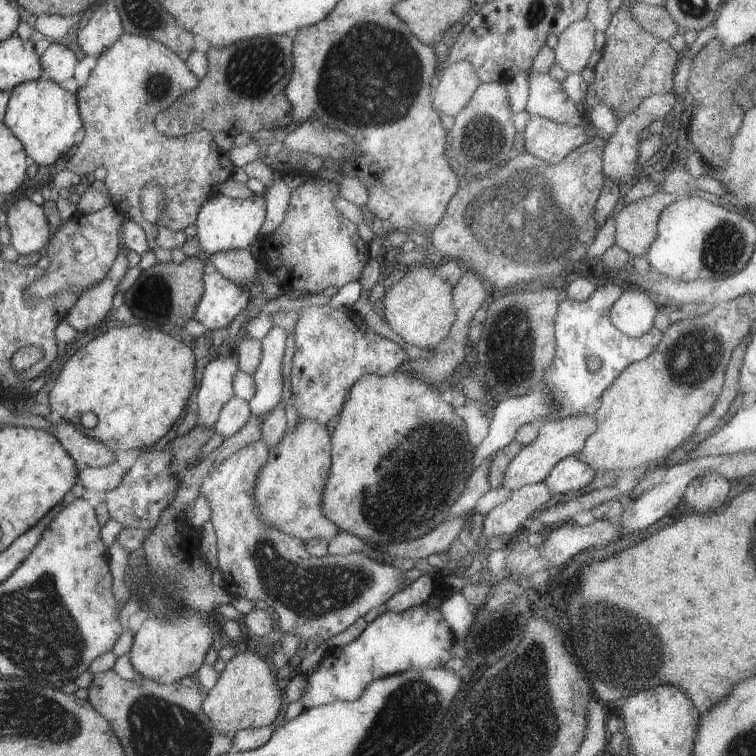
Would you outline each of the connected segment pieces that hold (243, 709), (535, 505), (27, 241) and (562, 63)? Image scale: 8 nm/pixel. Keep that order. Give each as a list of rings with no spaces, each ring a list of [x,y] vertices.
[[[241,651],[225,663],[213,688],[207,691],[201,710],[219,734],[232,736],[244,728],[264,727],[271,724],[284,709],[285,702],[281,689],[282,682],[271,674],[263,658],[255,656],[253,652]]]
[[[543,482],[512,490],[505,502],[491,508],[483,517],[481,536],[502,535],[510,541],[520,536],[525,518],[553,500],[551,490]]]
[[[19,199],[6,210],[10,245],[19,256],[38,253],[48,243],[52,230],[42,206],[30,199]]]
[[[581,19],[568,24],[567,28],[556,36],[557,42],[553,52],[554,64],[566,73],[580,73],[583,68],[591,66],[595,58],[594,26]]]

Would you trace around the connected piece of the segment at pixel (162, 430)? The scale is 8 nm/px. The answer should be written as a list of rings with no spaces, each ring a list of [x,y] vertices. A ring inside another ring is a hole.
[[[130,325],[123,328],[111,328],[105,334],[93,338],[83,348],[78,348],[61,368],[55,384],[48,392],[48,402],[52,416],[71,422],[75,430],[85,434],[101,444],[106,444],[111,452],[130,448],[153,446],[167,431],[173,422],[181,416],[183,408],[194,386],[195,358],[189,346],[172,333],[164,334],[157,328]],[[85,413],[95,414],[97,423],[91,429],[79,423],[79,417]]]

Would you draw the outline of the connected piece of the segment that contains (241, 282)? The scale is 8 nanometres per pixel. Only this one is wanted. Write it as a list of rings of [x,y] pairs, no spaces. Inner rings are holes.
[[[249,248],[221,250],[207,256],[216,271],[237,286],[251,286],[257,282],[257,259],[249,253]]]

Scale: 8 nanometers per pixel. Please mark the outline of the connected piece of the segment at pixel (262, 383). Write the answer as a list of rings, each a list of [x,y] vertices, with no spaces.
[[[274,326],[260,340],[261,362],[252,376],[255,392],[253,398],[248,401],[251,416],[259,416],[265,420],[281,398],[283,390],[281,362],[285,354],[283,348],[286,337],[286,332],[282,328]]]

